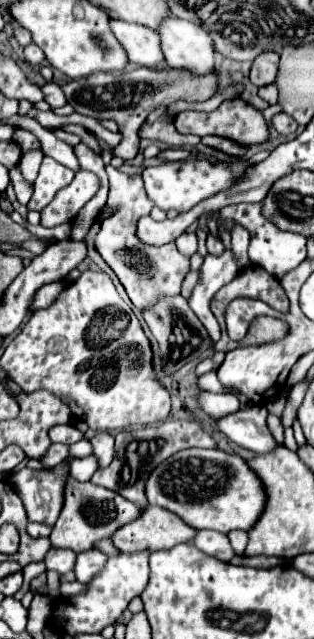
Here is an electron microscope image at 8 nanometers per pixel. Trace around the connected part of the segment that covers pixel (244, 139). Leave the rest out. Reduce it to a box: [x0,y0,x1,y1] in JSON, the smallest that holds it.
[176,99,270,147]

